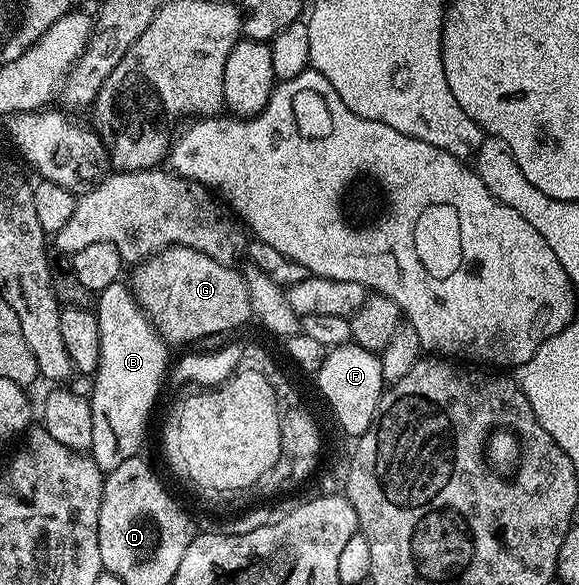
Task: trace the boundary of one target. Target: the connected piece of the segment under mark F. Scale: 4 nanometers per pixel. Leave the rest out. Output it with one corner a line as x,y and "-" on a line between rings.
347,344
333,347
327,353
324,364
320,364
316,381
319,392
334,409
334,418
342,425
343,432
351,436
364,433
372,424
382,399
384,381
381,357
375,351
366,350
363,346

